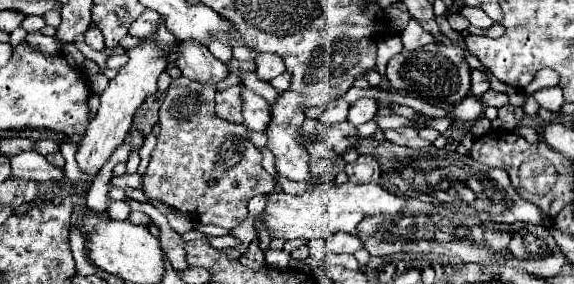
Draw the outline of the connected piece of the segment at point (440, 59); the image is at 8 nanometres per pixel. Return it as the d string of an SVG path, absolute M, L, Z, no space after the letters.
M428 44L424 50L402 50L388 60L386 76L392 88L418 96L432 106L458 104L470 94L470 66L458 46Z

